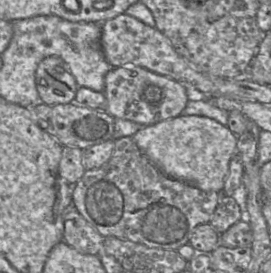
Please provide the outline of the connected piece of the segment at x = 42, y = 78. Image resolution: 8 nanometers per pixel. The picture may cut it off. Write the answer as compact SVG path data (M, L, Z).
M58 56L44 58L39 63L35 76L41 102L47 105L74 102L79 86L62 58Z

